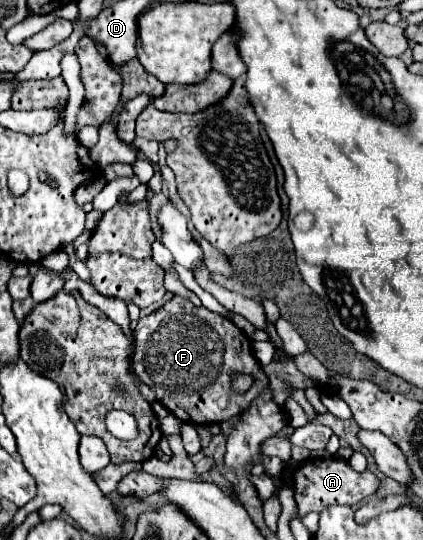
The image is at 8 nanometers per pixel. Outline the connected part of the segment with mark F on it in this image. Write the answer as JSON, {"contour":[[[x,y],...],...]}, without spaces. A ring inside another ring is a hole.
{"contour":[[[173,297],[155,313],[139,319],[135,327],[135,355],[133,369],[137,377],[155,391],[157,401],[177,419],[185,423],[223,423],[239,415],[243,407],[259,393],[259,387],[267,387],[269,379],[261,371],[253,357],[249,337],[231,321],[215,315],[205,307],[195,307],[191,301]],[[217,357],[221,365],[217,369]],[[231,373],[247,373],[257,377],[255,385],[245,393],[231,389]]]}

